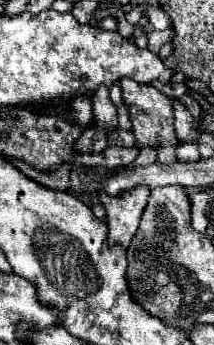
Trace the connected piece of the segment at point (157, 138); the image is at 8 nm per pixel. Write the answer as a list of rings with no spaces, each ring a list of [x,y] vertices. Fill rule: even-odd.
[[[129,77],[121,79],[121,89],[123,89],[123,101],[129,105],[129,115],[133,123],[133,135],[135,135],[135,147],[153,147],[161,149],[157,155],[155,163],[175,163],[177,161],[177,137],[173,129],[173,107],[167,95],[163,95],[159,89],[155,89],[149,83],[135,83]]]

